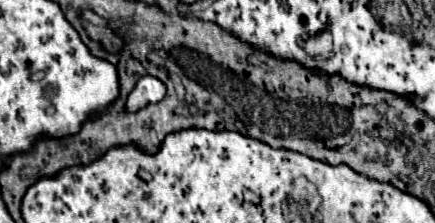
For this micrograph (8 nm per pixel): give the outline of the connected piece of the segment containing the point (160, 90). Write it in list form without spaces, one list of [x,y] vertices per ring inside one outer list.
[[[142,77],[136,87],[130,91],[126,99],[126,111],[134,113],[138,109],[144,109],[148,103],[158,103],[166,93],[166,87],[156,77]]]

